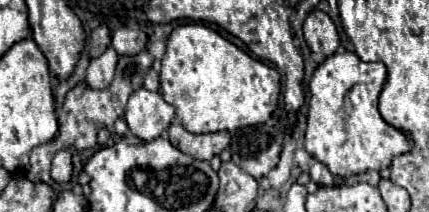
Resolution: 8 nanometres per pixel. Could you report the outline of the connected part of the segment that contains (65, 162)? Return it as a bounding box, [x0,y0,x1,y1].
[51,150,73,182]

